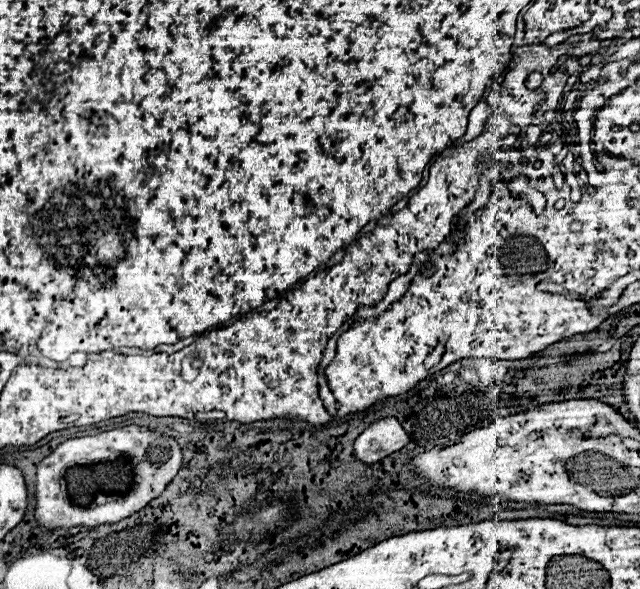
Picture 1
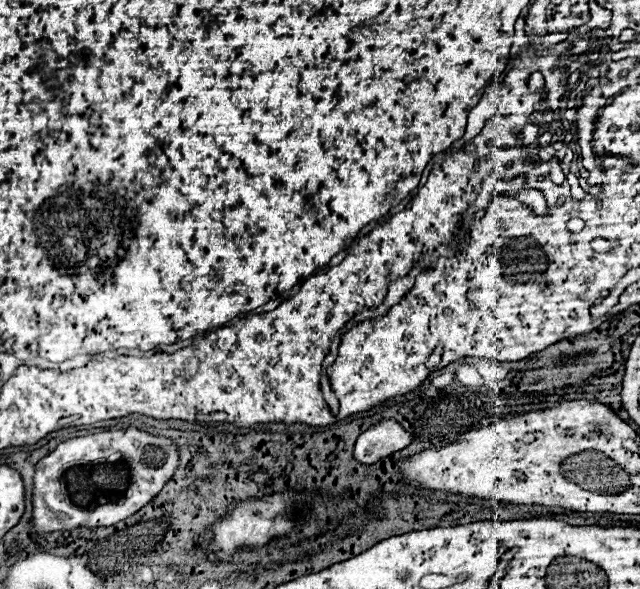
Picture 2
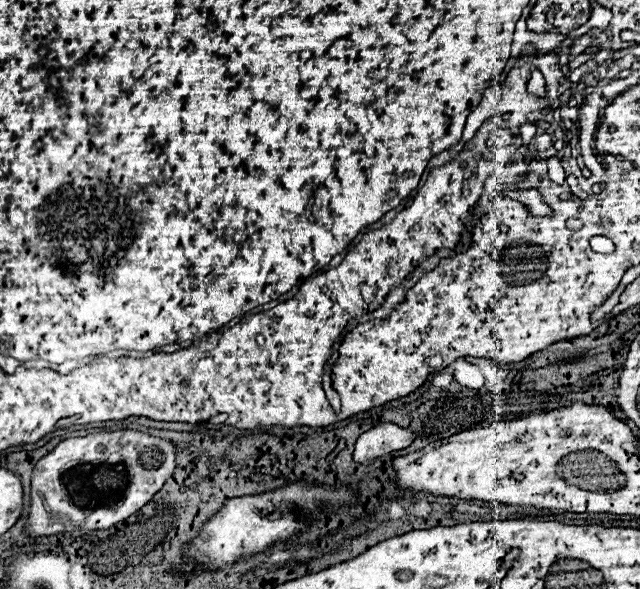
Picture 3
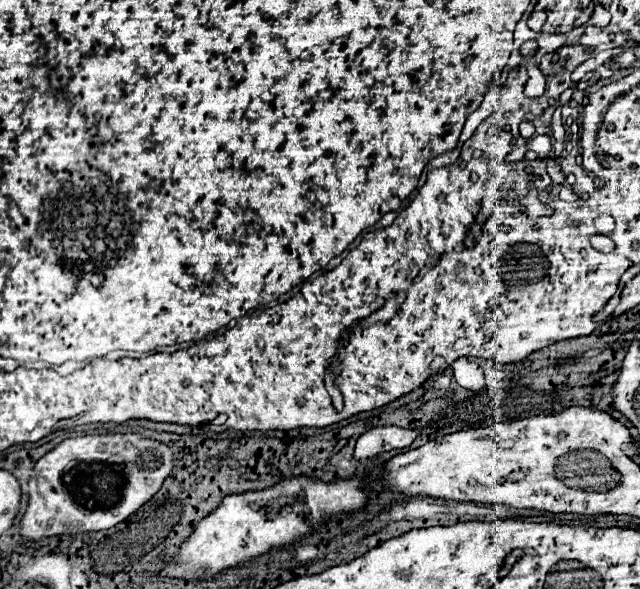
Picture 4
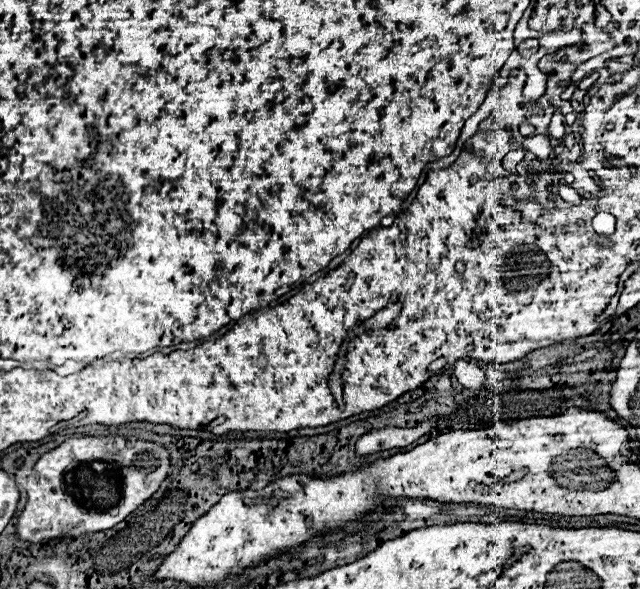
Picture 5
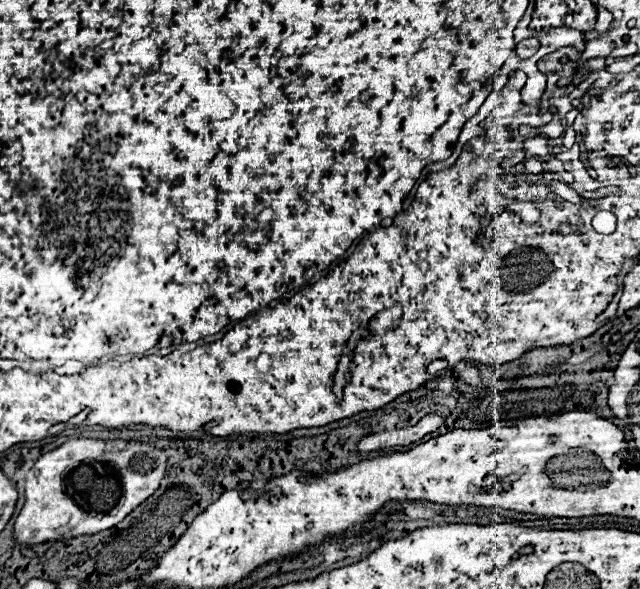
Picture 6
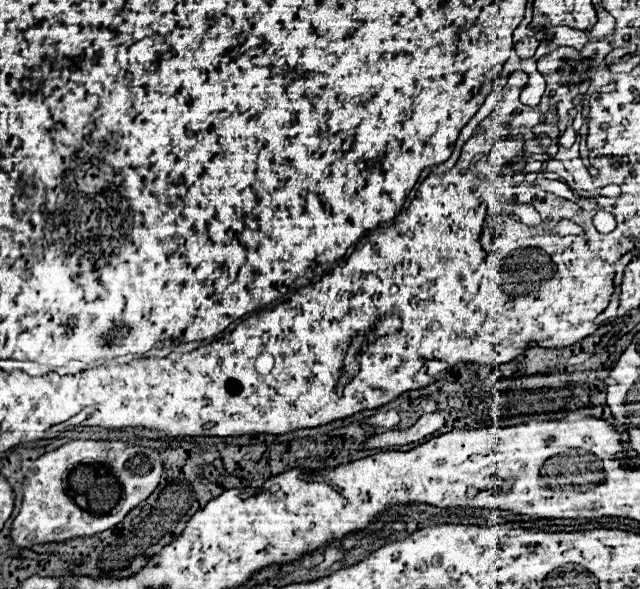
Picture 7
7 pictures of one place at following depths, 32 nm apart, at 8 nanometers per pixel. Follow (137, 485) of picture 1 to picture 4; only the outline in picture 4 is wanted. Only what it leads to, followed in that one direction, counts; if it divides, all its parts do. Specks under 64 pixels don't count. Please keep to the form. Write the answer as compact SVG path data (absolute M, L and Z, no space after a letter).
M106 434L82 436L60 442L54 450L44 454L28 480L28 508L20 520L20 534L26 540L52 538L62 534L100 532L124 522L142 504L146 504L172 472L172 450L156 440L146 440L138 434Z

